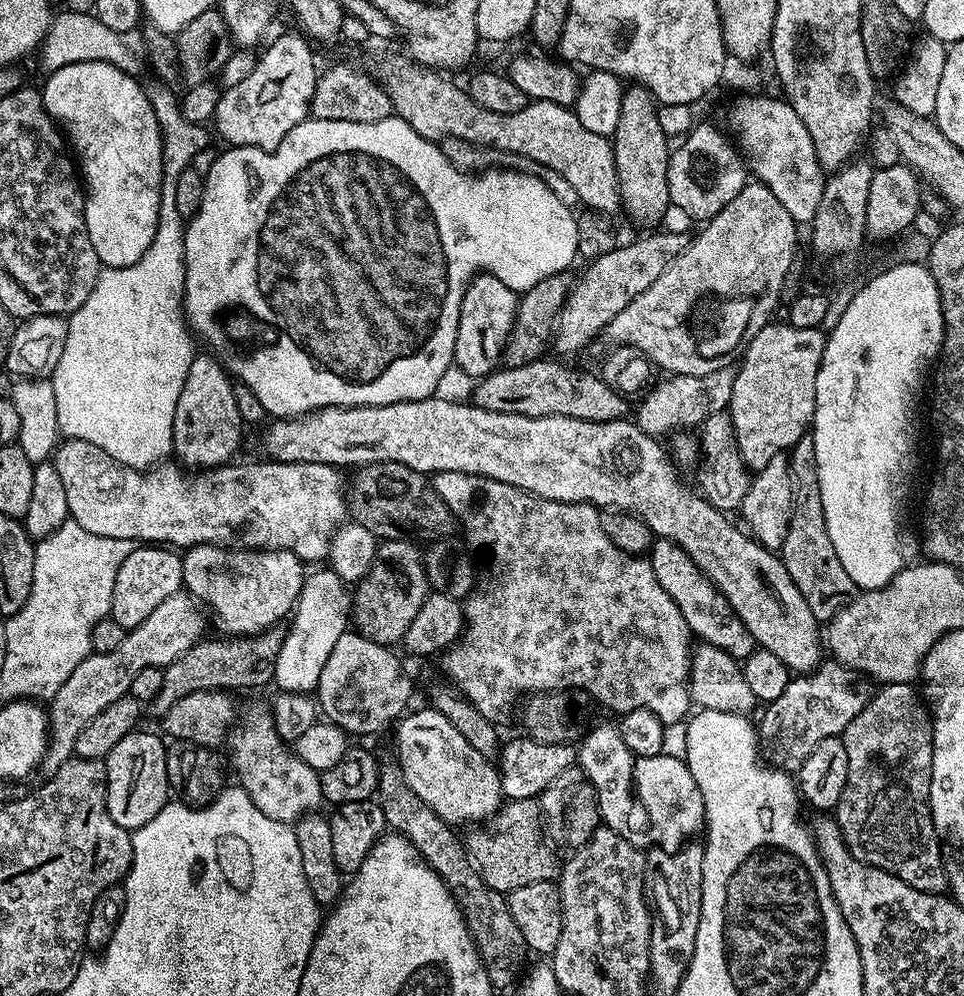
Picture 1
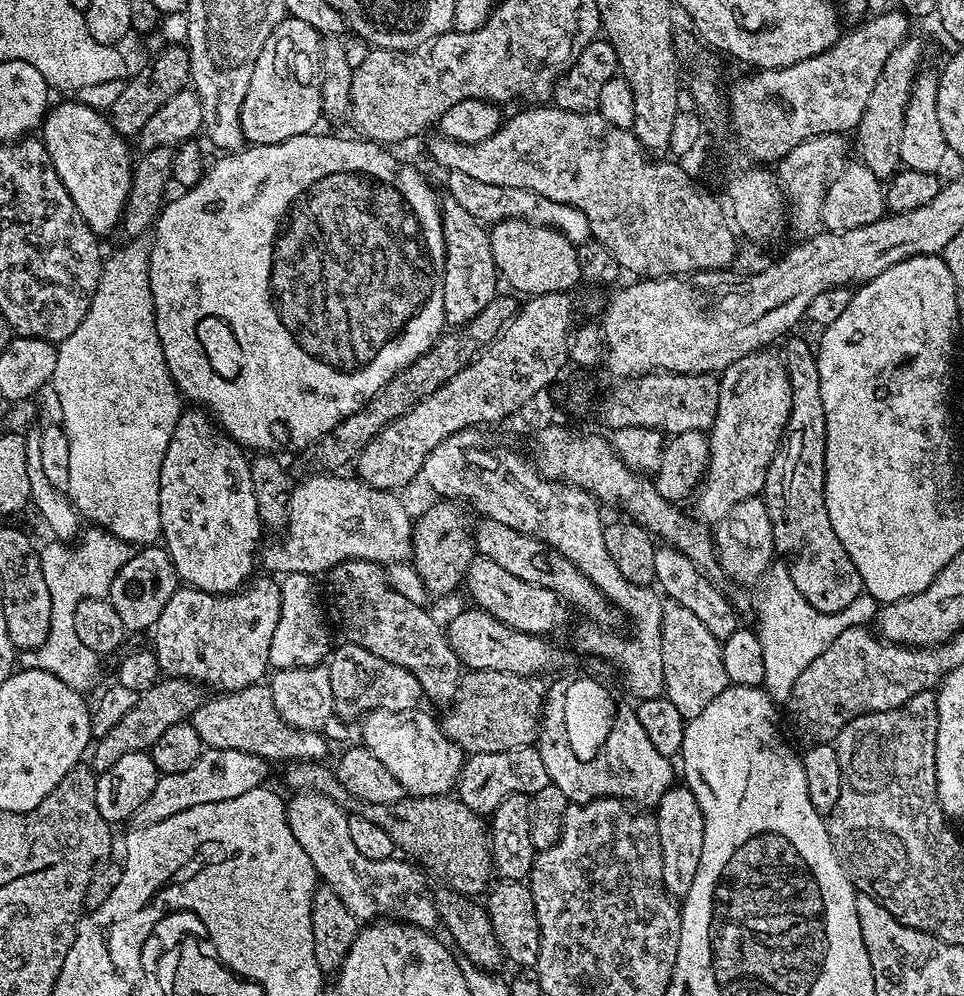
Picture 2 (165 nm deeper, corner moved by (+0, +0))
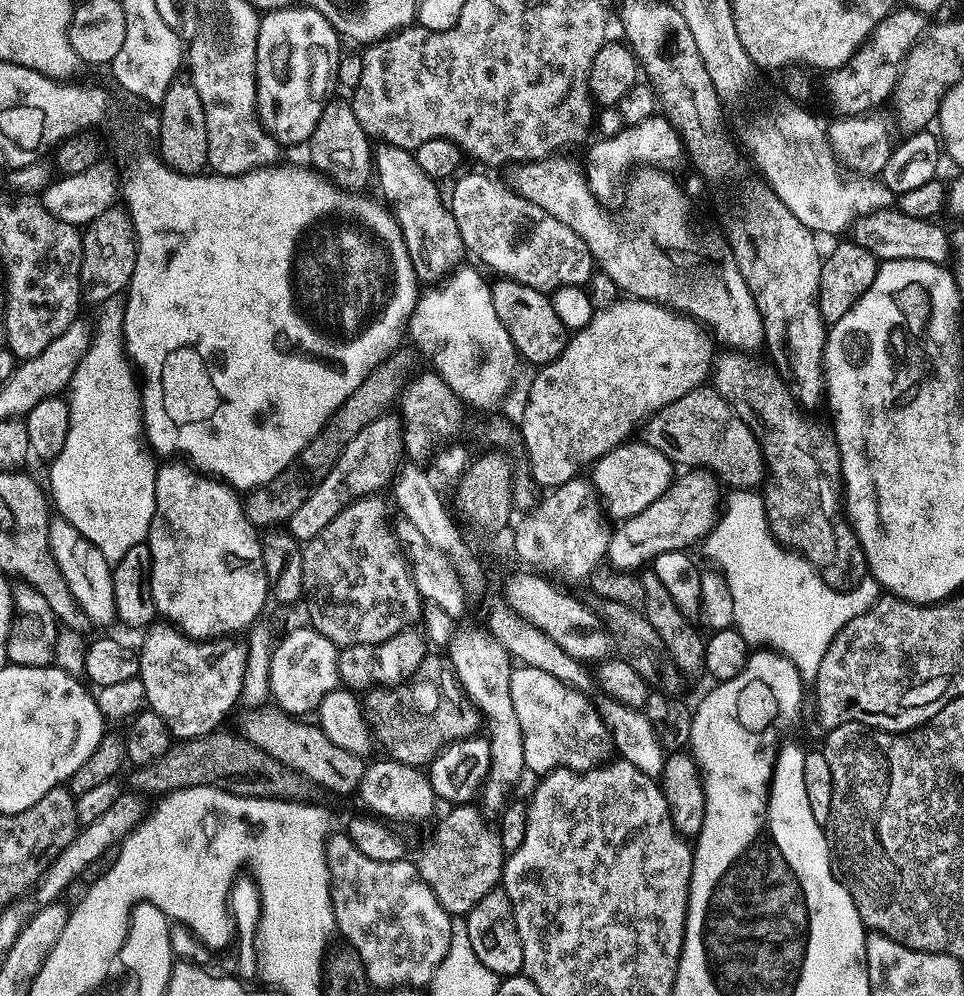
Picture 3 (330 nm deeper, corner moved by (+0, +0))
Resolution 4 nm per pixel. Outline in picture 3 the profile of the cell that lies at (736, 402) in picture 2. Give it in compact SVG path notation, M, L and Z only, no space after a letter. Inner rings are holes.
M689 469L688 471L681 473L678 477L675 477L675 479L672 481L671 485L664 492L664 494L662 494L662 496L660 496L660 498L654 500L654 502L652 502L652 504L650 504L650 506L648 506L648 508L642 510L642 512L640 512L630 518L625 519L621 526L623 526L622 534L623 534L627 544L620 544L618 537L616 537L616 536L611 537L610 544L609 544L608 550L607 550L607 555L606 555L607 559L609 560L609 563L612 564L613 567L621 568L624 571L636 570L636 569L639 569L640 567L638 567L638 566L644 562L645 563L642 565L651 563L653 560L656 559L658 554L670 553L670 552L676 552L676 551L685 551L685 550L691 549L690 546L694 545L696 542L698 544L700 541L703 541L706 538L706 536L708 536L710 531L712 531L712 527L714 526L714 523L716 523L716 521L719 517L719 514L720 514L719 506L721 505L721 502L722 502L722 494L721 494L721 498L720 498L720 488L719 488L717 482L714 481L713 478L710 476L713 476L713 475L711 475L711 473L707 469Z

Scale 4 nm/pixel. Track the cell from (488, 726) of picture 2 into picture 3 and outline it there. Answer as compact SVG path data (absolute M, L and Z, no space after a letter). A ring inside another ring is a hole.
M451 667L436 668L425 680L419 680L411 685L412 693L404 705L392 700L381 710L380 724L384 727L384 740L392 751L389 753L395 759L404 764L428 766L449 744L475 737L482 715Z

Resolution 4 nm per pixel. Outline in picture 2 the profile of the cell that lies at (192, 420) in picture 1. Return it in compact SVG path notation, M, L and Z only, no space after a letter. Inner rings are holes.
M181 411L178 422L174 426L174 434L170 438L170 446L166 446L166 458L162 458L162 474L160 475L160 534L162 544L163 547L168 549L168 557L172 559L172 565L174 566L177 577L187 587L217 594L238 592L245 584L249 583L250 577L253 575L253 573L251 574L252 567L258 564L258 548L256 552L256 543L259 542L260 530L262 531L258 502L255 501L255 496L251 488L249 457L246 455L245 449L237 444L207 411L196 411L200 412Z

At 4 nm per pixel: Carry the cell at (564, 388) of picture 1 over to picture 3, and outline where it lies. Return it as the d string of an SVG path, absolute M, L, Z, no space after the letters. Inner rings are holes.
M701 386L699 388L695 388L694 390L690 390L690 394L682 394L680 398L670 402L669 404L662 405L661 408L657 409L650 416L647 417L643 421L642 429L644 428L644 435L642 435L642 440L644 443L649 444L652 447L657 447L658 450L662 451L669 459L672 460L676 466L681 466L681 464L685 464L683 467L685 469L707 469L707 470L715 470L717 468L718 471L721 472L722 475L729 478L732 482L731 485L734 485L737 489L755 489L757 485L763 481L766 475L766 469L764 467L764 456L760 453L760 444L756 441L756 433L750 427L749 421L743 420L742 417L736 413L735 410L732 409L731 403L727 396L722 392L717 392L715 387L712 386Z

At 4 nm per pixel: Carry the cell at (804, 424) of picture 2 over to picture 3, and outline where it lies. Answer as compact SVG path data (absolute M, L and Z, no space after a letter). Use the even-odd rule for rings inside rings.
M728 354L732 356L724 356L715 361L714 364L714 387L717 392L724 393L728 397L732 409L742 417L743 420L749 421L751 427L756 433L756 441L760 444L760 453L764 456L764 467L766 469L766 475L762 481L762 495L764 498L764 513L768 516L768 525L772 531L773 538L776 539L776 543L783 544L785 548L796 553L797 556L804 557L808 561L809 565L818 573L821 580L825 584L829 584L834 590L839 592L848 592L854 586L858 586L858 582L862 582L866 578L868 572L868 563L864 557L864 551L860 545L860 539L856 537L856 533L850 530L850 525L842 515L841 509L838 507L838 484L832 481L832 475L835 477L840 470L840 448L836 444L836 434L831 427L819 424L816 420L811 420L806 413L800 412L800 408L796 405L796 400L792 397L790 389L784 385L782 377L776 373L776 368L772 364L767 364L764 360L759 360L756 354Z

